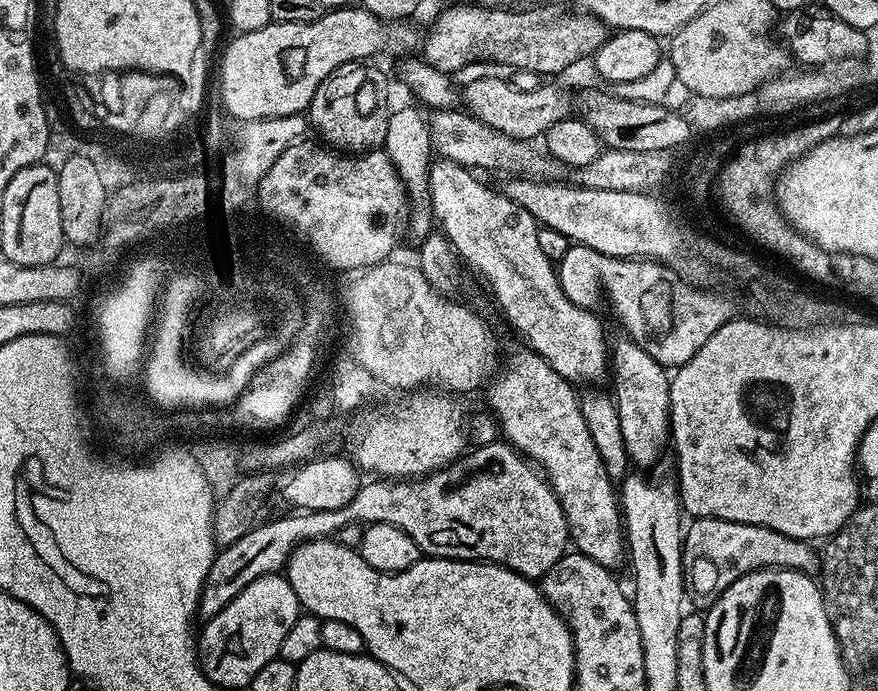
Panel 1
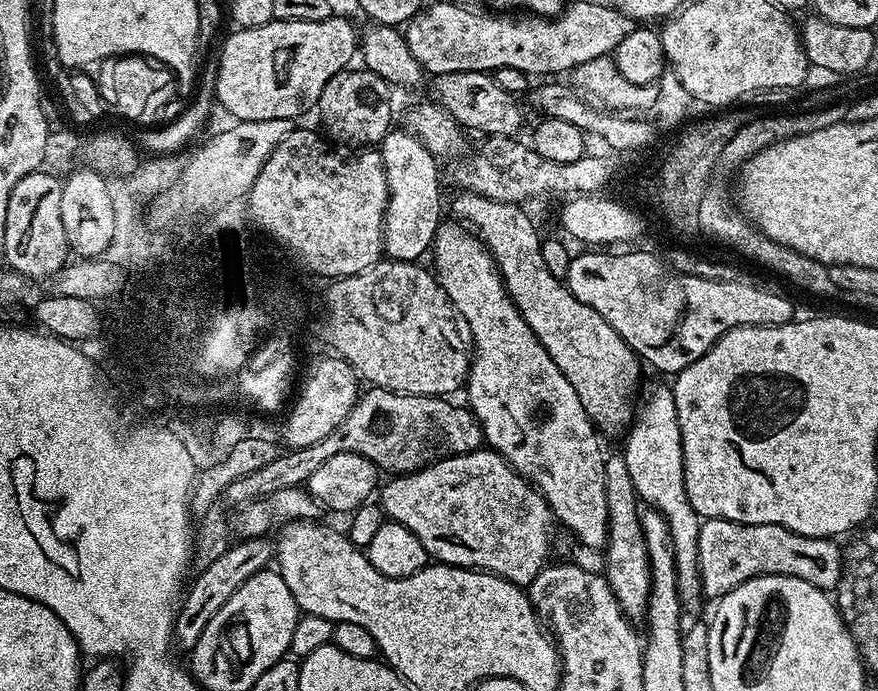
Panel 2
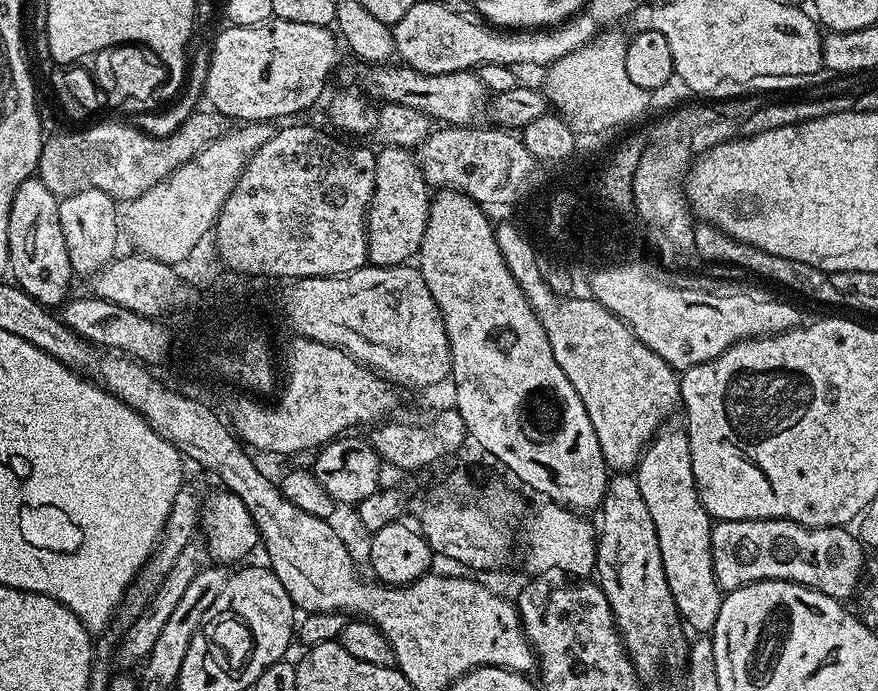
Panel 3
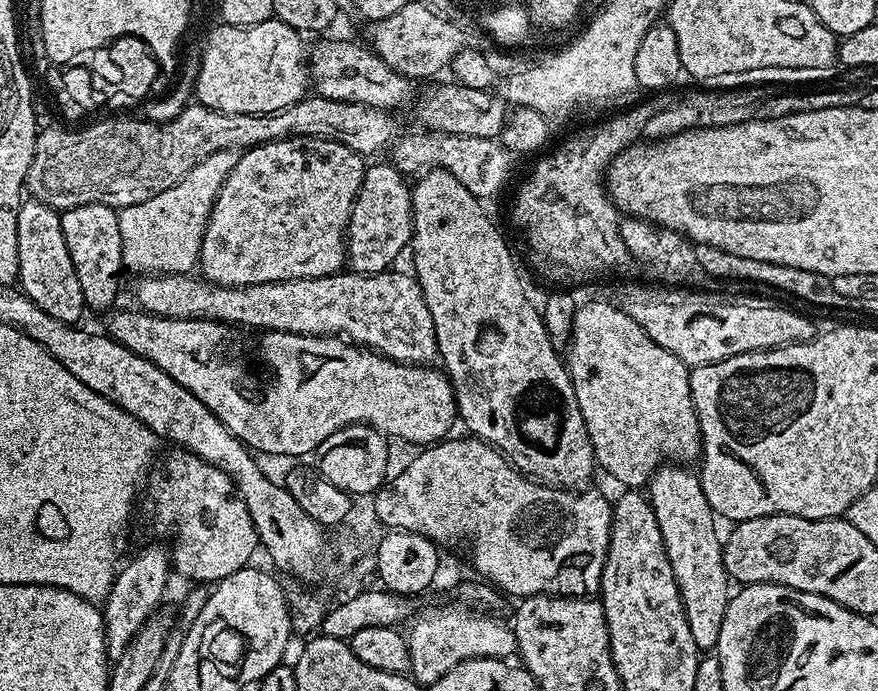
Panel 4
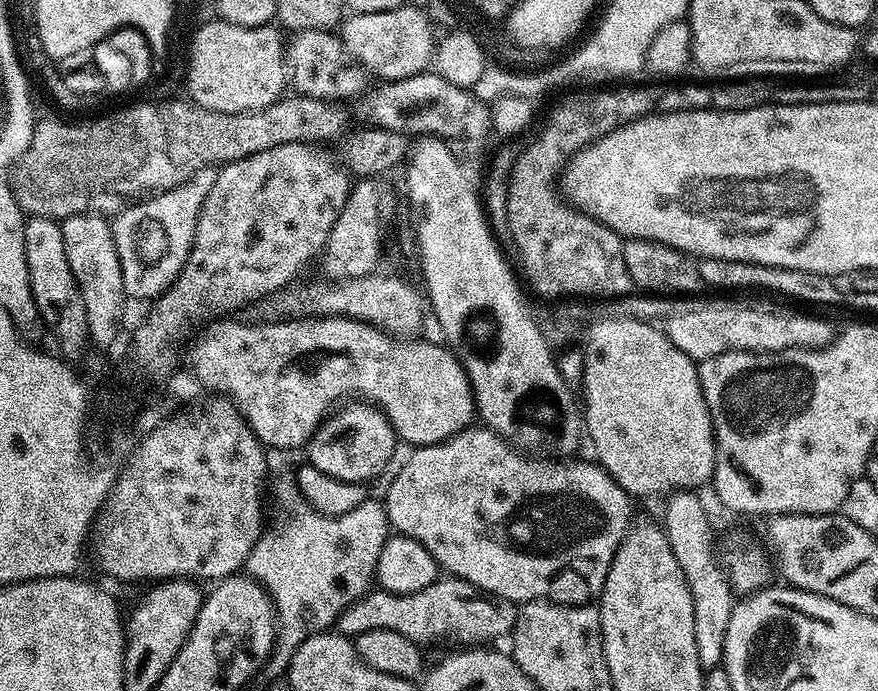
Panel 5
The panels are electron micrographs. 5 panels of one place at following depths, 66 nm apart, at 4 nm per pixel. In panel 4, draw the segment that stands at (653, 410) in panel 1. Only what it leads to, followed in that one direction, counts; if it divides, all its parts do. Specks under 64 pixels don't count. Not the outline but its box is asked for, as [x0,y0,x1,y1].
[646,462,730,650]

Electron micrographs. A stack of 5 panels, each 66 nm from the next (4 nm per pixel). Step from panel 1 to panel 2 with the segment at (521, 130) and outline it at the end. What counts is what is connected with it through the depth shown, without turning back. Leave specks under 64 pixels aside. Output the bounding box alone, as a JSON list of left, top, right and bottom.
[431,72,525,138]

